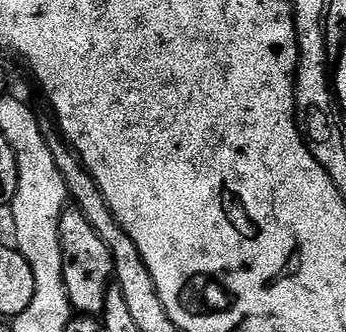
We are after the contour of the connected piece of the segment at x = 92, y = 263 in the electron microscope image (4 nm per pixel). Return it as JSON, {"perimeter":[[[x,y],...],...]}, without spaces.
{"perimeter":[[[77,208],[64,211],[58,231],[64,256],[64,284],[71,307],[82,316],[101,315],[114,276],[114,261],[108,252],[108,244],[96,236],[96,228],[88,224],[88,216],[84,216],[84,212]]]}

